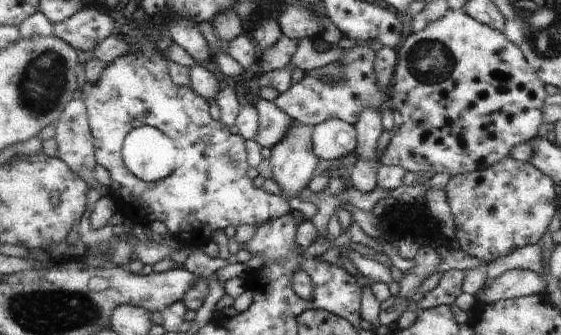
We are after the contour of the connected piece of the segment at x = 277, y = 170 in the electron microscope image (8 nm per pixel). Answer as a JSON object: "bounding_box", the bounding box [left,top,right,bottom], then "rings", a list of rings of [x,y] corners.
{"bounding_box":[271,121,319,197],"rings":[[[293,121],[292,127],[271,149],[273,180],[281,187],[281,195],[297,197],[316,175],[319,157],[312,141],[314,126]]]}

